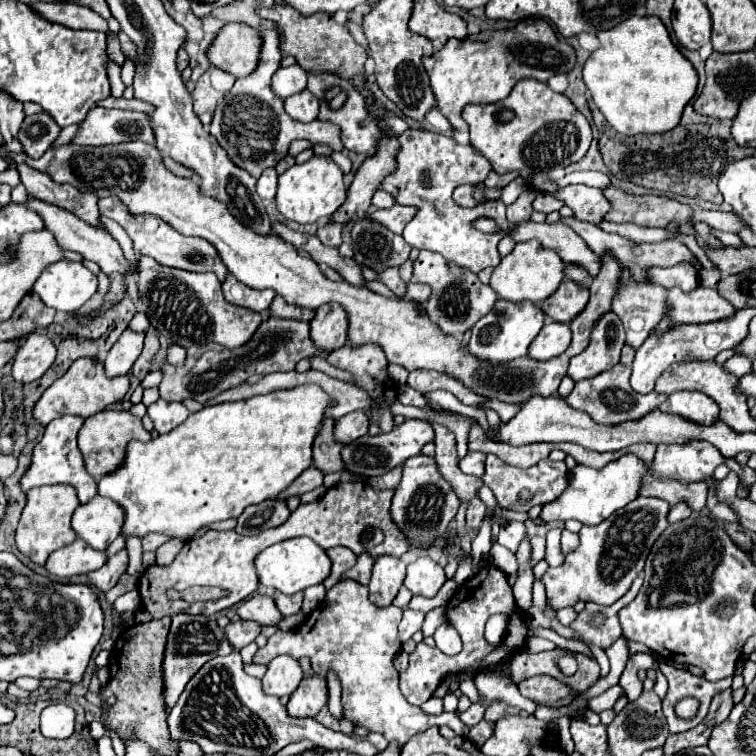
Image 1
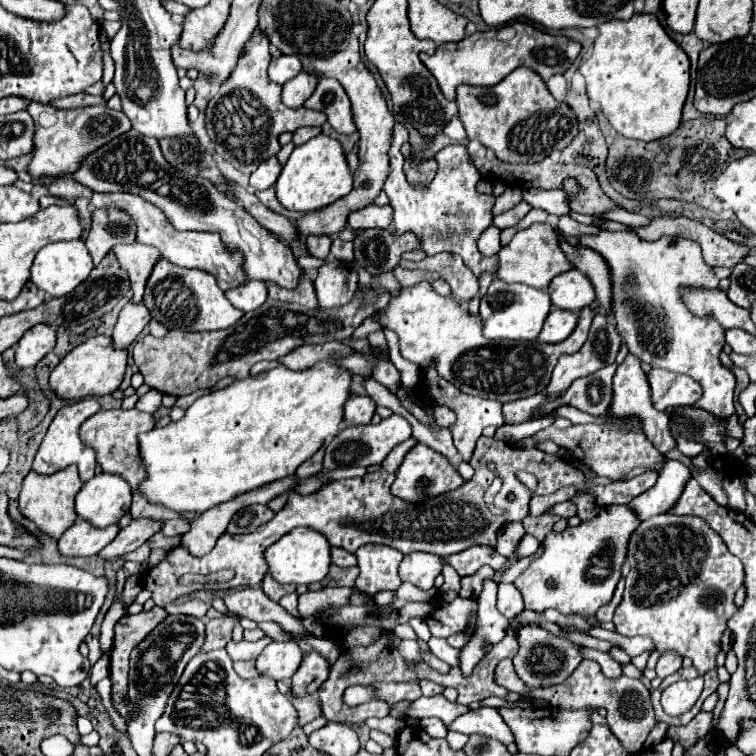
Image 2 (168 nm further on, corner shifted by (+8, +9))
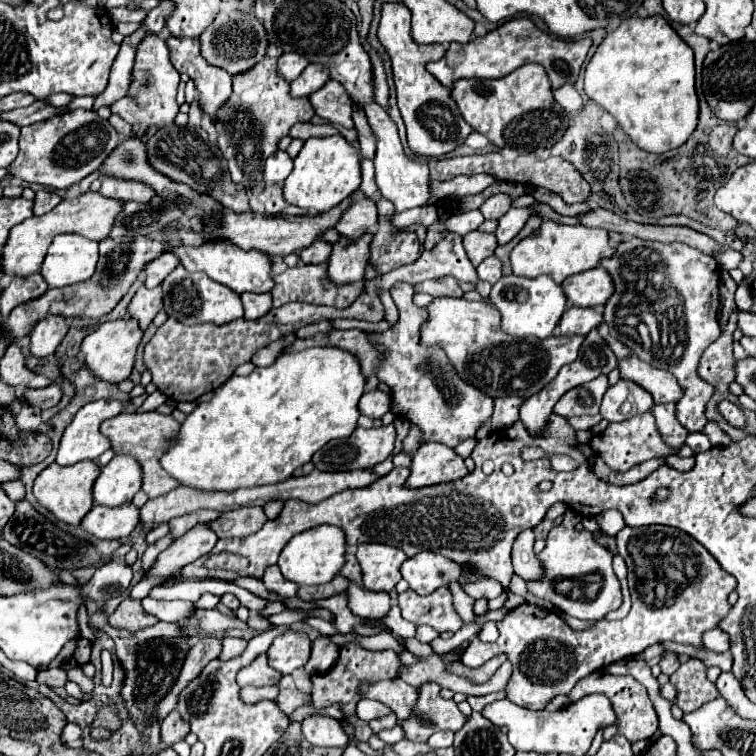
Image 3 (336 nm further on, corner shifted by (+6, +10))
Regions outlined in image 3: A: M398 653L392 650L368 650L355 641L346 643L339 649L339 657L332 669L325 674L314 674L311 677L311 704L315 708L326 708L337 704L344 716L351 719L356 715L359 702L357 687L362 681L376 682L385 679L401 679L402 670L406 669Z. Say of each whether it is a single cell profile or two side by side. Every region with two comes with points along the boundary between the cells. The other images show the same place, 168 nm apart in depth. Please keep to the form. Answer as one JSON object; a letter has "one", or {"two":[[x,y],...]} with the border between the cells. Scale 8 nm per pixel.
{"A":"one"}

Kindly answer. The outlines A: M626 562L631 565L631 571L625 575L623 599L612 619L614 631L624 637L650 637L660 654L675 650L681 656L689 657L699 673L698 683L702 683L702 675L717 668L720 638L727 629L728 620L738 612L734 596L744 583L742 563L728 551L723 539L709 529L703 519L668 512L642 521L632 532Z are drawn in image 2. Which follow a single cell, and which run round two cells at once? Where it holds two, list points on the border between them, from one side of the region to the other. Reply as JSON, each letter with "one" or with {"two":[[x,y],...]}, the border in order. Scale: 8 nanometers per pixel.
{"A":"one"}

